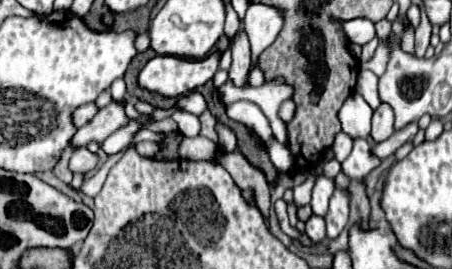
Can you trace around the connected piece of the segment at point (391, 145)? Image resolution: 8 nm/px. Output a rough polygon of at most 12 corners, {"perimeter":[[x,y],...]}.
{"perimeter":[[417,123],[395,131],[389,139],[373,145],[379,159],[393,155],[403,143],[415,137]]}

